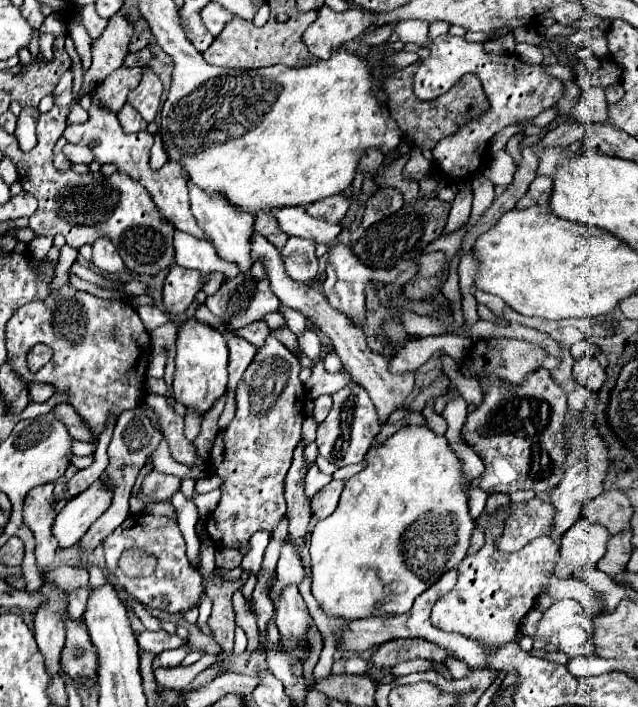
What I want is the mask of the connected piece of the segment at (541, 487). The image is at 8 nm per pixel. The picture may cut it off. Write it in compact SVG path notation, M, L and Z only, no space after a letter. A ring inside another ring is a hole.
M544 368L528 374L518 386L508 386L508 382L490 386L482 404L468 414L462 428L462 440L484 462L478 488L488 494L552 490L560 482L564 464L564 412L566 394L554 384L550 372Z

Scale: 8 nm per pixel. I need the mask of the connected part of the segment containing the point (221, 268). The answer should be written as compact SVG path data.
M174 230L174 250L176 250L176 264L182 268L196 268L204 274L222 272L228 278L238 274L238 268L230 262L216 258L216 250L208 240L194 238L192 234Z

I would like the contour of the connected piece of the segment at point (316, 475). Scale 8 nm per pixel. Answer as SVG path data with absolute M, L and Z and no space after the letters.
M316 464L308 470L308 474L306 474L306 482L304 482L304 494L306 494L306 498L308 498L308 504L312 502L314 494L316 494L318 490L322 490L330 480L332 480L332 476L322 474L322 472L316 468Z

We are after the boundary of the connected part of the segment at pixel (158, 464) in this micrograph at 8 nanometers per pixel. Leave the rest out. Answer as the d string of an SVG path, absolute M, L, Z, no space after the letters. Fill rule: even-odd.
M166 438L160 442L158 450L152 452L152 464L154 464L154 470L158 470L162 474L172 474L172 476L178 476L178 478L192 478L194 482L200 480L200 478L204 478L208 474L208 466L206 464L186 466L186 464L176 462L172 458L172 454L170 454Z

